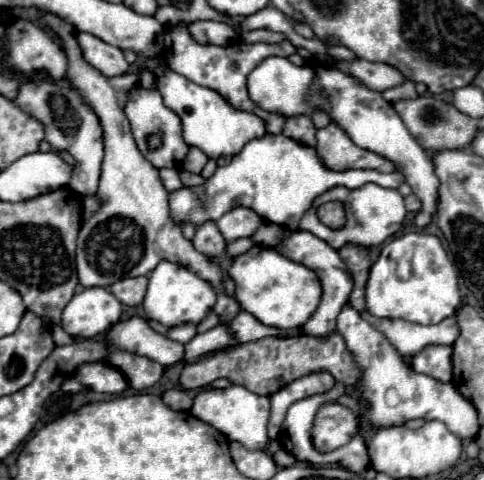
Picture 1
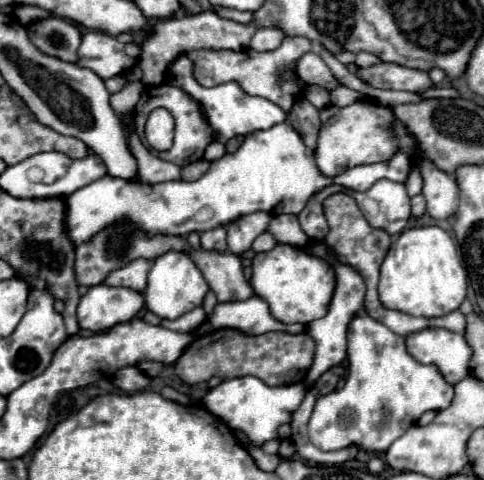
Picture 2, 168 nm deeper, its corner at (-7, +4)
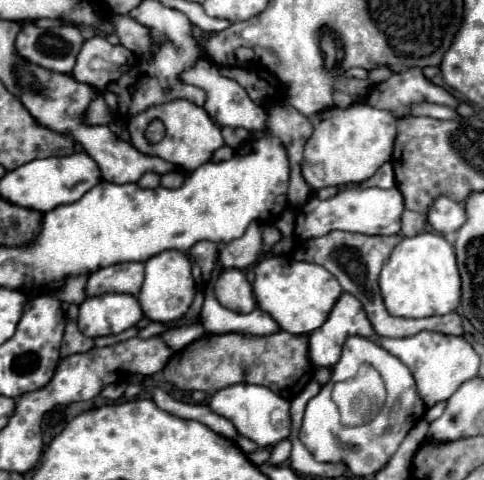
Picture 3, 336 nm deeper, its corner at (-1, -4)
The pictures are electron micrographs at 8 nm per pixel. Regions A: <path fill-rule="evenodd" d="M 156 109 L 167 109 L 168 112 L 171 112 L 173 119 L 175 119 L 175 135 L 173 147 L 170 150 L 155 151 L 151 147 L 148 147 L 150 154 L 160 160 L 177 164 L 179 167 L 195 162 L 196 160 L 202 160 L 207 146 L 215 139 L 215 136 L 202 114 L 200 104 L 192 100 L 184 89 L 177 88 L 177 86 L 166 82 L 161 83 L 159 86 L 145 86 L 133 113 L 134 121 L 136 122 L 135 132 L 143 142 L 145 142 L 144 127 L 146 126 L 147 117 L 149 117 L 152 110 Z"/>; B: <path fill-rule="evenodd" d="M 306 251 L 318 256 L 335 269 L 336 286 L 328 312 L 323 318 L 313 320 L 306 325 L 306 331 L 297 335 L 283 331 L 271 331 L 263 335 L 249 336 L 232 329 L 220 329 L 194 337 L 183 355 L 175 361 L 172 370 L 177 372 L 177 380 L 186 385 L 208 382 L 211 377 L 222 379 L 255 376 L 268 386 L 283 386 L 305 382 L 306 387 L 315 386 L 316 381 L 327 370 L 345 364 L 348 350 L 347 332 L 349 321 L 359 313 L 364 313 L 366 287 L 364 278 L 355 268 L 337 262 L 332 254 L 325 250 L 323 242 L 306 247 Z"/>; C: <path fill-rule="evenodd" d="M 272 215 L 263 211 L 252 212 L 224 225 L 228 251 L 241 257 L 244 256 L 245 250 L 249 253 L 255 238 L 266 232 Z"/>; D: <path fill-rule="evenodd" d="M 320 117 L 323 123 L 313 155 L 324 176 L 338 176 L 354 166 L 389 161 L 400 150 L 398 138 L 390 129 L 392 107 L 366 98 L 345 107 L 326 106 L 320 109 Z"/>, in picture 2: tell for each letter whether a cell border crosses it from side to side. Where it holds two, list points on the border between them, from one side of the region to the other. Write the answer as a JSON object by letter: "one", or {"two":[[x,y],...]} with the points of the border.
{"A":"one","B":{"two":[[305,332],[312,338],[315,344],[313,361],[305,373],[305,381]]},"C":"one","D":"one"}

